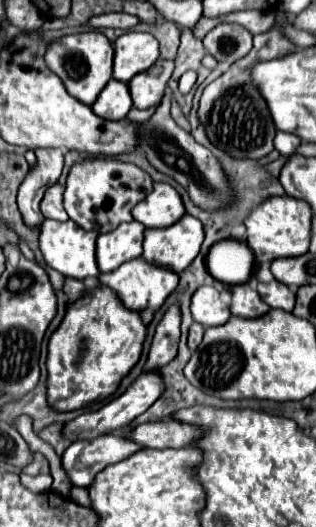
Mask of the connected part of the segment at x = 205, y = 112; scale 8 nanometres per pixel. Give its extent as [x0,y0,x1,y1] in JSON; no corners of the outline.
[197,28,297,160]

